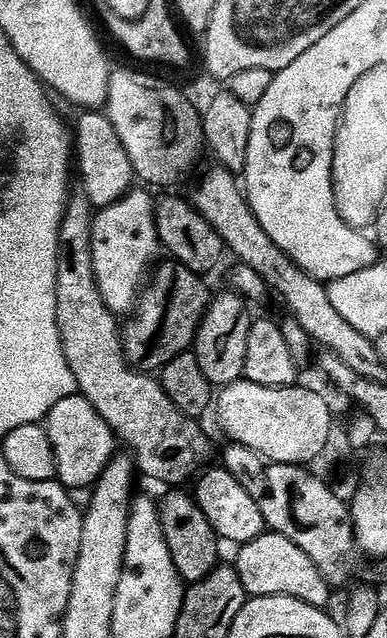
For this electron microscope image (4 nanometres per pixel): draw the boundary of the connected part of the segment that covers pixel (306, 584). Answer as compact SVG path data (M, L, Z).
M265 531L253 539L242 542L233 558L233 564L237 575L241 579L241 587L253 597L264 597L265 595L289 595L301 599L310 605L320 607L326 606L327 600L333 593L332 586L317 571L313 559L297 547L285 535L274 531Z

